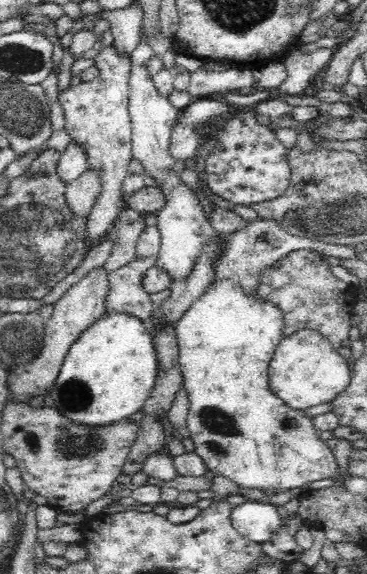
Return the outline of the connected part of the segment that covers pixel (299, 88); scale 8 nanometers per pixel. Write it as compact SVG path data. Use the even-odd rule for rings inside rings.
M293 47L283 57L286 81L277 89L288 95L312 95L319 89L318 79L334 52L332 48L318 48L310 53L304 53L302 48Z

